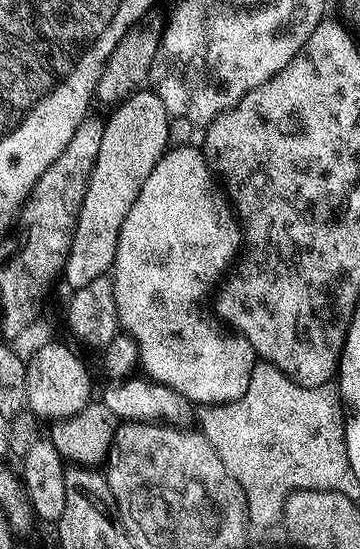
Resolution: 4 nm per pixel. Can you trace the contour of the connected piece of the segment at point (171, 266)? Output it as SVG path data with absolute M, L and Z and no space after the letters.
M195 144L177 145L169 148L164 157L158 159L154 171L150 171L146 183L142 183L142 191L138 191L138 199L134 199L134 207L130 207L130 215L126 215L126 223L122 223L122 231L118 235L116 261L112 265L110 276L114 283L115 303L120 328L123 332L131 334L138 343L140 365L143 372L151 377L153 381L162 383L166 387L174 387L174 391L178 391L178 395L186 395L186 399L196 407L225 405L234 399L242 399L242 395L246 395L246 387L250 387L250 375L254 371L258 360L254 347L250 347L247 339L242 334L229 328L227 324L222 323L220 318L216 316L212 302L222 278L229 272L233 262L237 260L241 249L242 230L240 222L226 196L225 190L218 184L212 168L209 167L207 159L204 158L203 152Z

